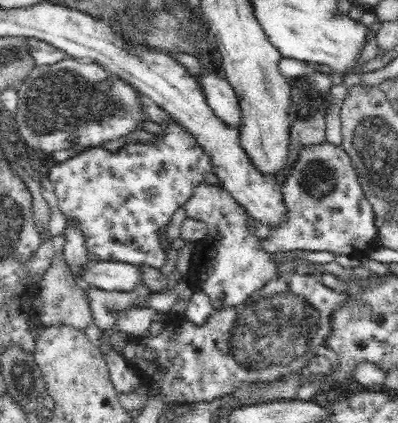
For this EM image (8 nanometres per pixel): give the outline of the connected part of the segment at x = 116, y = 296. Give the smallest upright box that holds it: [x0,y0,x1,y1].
[89,281,154,332]

